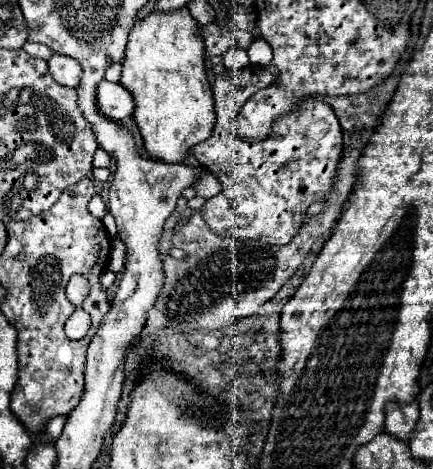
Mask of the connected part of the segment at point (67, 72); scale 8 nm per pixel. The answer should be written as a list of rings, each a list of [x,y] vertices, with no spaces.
[[[53,54],[47,60],[47,64],[49,64],[49,72],[51,72],[53,80],[57,80],[59,84],[69,86],[69,88],[75,88],[79,84],[81,66],[79,66],[77,60],[63,56],[63,54]]]

